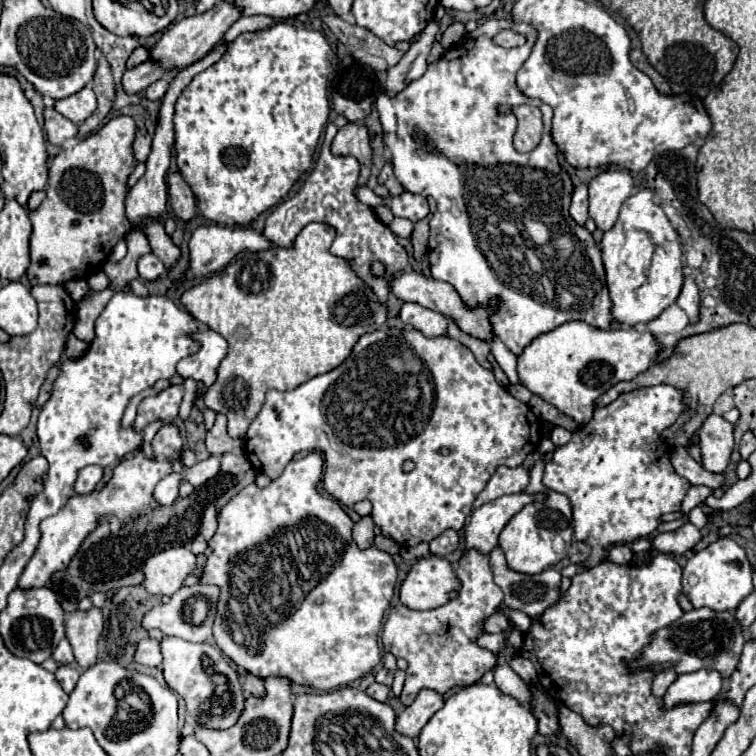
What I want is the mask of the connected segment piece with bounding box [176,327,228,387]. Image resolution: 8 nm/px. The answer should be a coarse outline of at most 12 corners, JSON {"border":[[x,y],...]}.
{"border":[[208,327],[190,333],[200,351],[184,357],[176,371],[210,387],[228,341]]}

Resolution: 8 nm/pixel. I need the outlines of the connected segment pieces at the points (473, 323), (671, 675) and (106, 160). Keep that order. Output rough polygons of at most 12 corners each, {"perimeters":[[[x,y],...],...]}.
{"perimeters":[[[414,271],[396,275],[398,299],[420,303],[452,319],[464,333],[496,337],[490,305],[470,307],[450,283]],[[672,669],[656,673],[652,695],[662,697],[678,675]],[[118,115],[52,159],[30,213],[30,285],[102,271],[134,229],[168,269],[158,219],[124,213],[138,163]]]}

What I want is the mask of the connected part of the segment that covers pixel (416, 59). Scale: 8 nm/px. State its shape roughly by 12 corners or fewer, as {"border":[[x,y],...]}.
{"border":[[428,23],[420,39],[388,69],[388,91],[402,91],[424,75],[438,23]]}

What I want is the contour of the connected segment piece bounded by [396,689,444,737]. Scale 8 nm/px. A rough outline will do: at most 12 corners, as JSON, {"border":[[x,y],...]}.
{"border":[[422,689],[396,721],[402,735],[416,737],[442,709],[444,695]]}

